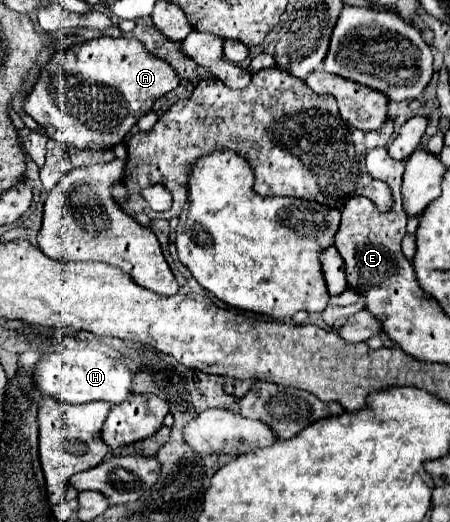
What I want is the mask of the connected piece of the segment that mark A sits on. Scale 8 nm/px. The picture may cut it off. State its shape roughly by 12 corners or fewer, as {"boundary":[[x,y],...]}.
{"boundary":[[56,38],[22,100],[46,134],[114,148],[178,86],[134,38]]}

